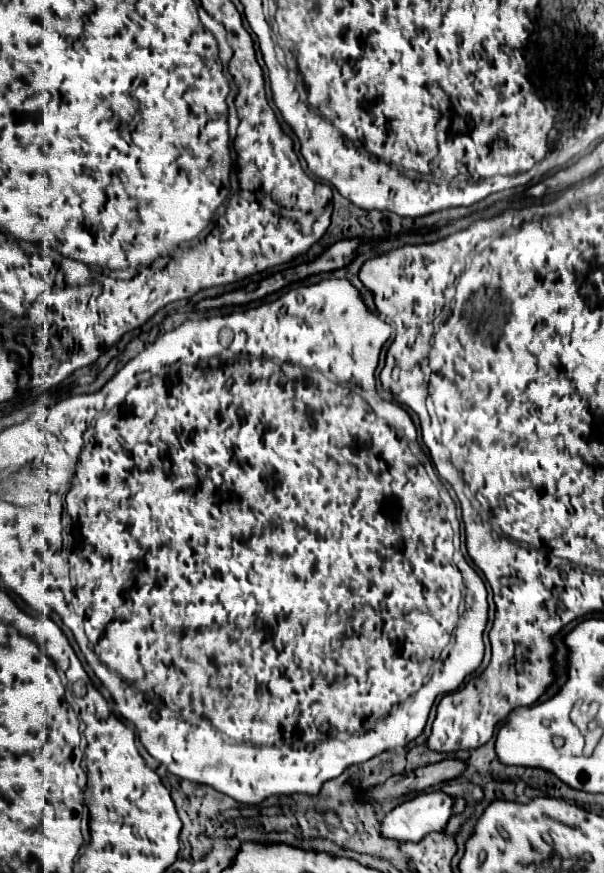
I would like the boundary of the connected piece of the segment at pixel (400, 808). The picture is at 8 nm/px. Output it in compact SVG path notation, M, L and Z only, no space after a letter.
M442 790L422 792L400 802L382 820L382 834L402 842L420 842L434 830L444 830L454 808L454 798Z

